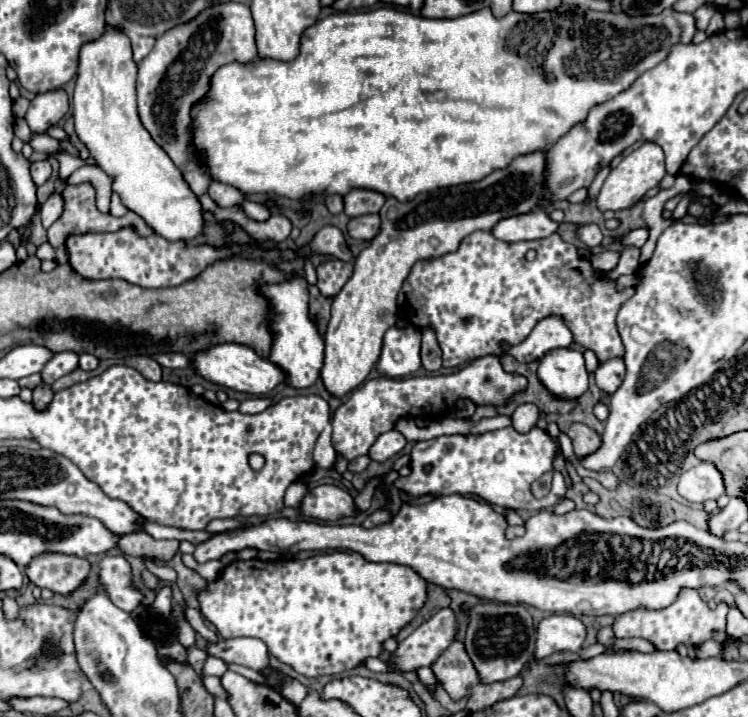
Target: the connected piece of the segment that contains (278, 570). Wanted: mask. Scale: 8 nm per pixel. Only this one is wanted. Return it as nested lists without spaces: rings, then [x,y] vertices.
[[[354,551],[318,553],[306,559],[260,561],[236,559],[222,569],[216,581],[196,591],[202,615],[216,627],[222,639],[256,637],[266,643],[268,655],[290,665],[306,677],[338,675],[364,665],[368,657],[380,657],[384,641],[396,637],[428,599],[426,579],[414,569],[396,563],[370,563]]]

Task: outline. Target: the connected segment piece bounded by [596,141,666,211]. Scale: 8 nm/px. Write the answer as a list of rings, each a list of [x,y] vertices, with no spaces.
[[[646,141],[644,145],[640,145],[638,149],[634,149],[632,153],[628,153],[612,171],[610,175],[606,177],[604,185],[602,185],[602,191],[598,195],[598,209],[600,211],[620,211],[620,209],[628,209],[628,207],[634,207],[652,187],[656,187],[662,177],[666,175],[666,169],[664,169],[664,151],[660,149],[660,145],[652,143],[652,141]]]

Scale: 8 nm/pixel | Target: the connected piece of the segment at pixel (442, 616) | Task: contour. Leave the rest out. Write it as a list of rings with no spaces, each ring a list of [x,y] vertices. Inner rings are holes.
[[[440,609],[432,619],[424,621],[410,637],[400,641],[394,661],[402,671],[430,667],[432,661],[452,643],[456,635],[456,617],[450,609]]]

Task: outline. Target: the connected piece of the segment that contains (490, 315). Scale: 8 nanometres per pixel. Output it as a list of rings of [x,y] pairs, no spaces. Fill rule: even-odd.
[[[474,231],[462,239],[456,251],[446,253],[436,259],[416,261],[408,279],[402,285],[402,291],[398,297],[398,315],[402,315],[414,327],[432,325],[436,329],[436,337],[442,347],[444,367],[458,367],[478,357],[500,353],[502,351],[498,347],[500,341],[518,345],[530,335],[532,327],[540,319],[552,313],[564,317],[578,345],[596,351],[598,359],[604,361],[610,357],[624,355],[624,345],[620,341],[614,319],[620,305],[632,293],[634,293],[634,287],[628,287],[626,291],[618,293],[614,283],[594,277],[592,265],[586,259],[582,259],[576,253],[576,247],[572,243],[566,243],[558,233],[552,233],[550,237],[536,239],[536,241],[506,243],[506,241],[496,239],[490,231]],[[528,249],[536,251],[536,259],[532,263],[524,259]]]

